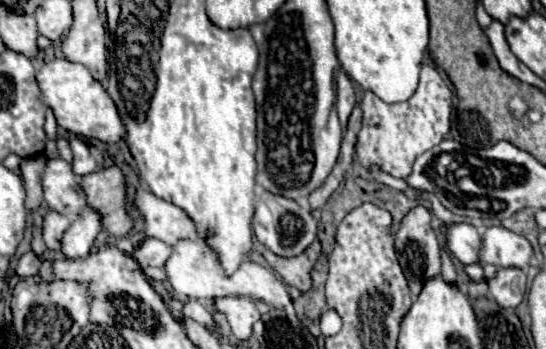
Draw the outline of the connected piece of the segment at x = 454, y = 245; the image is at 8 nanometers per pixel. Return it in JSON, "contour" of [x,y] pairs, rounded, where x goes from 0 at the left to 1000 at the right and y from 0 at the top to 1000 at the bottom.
{"contour":[[[850,636],[817,642],[817,711],[846,756],[875,751],[879,693],[883,693],[883,682],[868,648],[850,642]]]}

